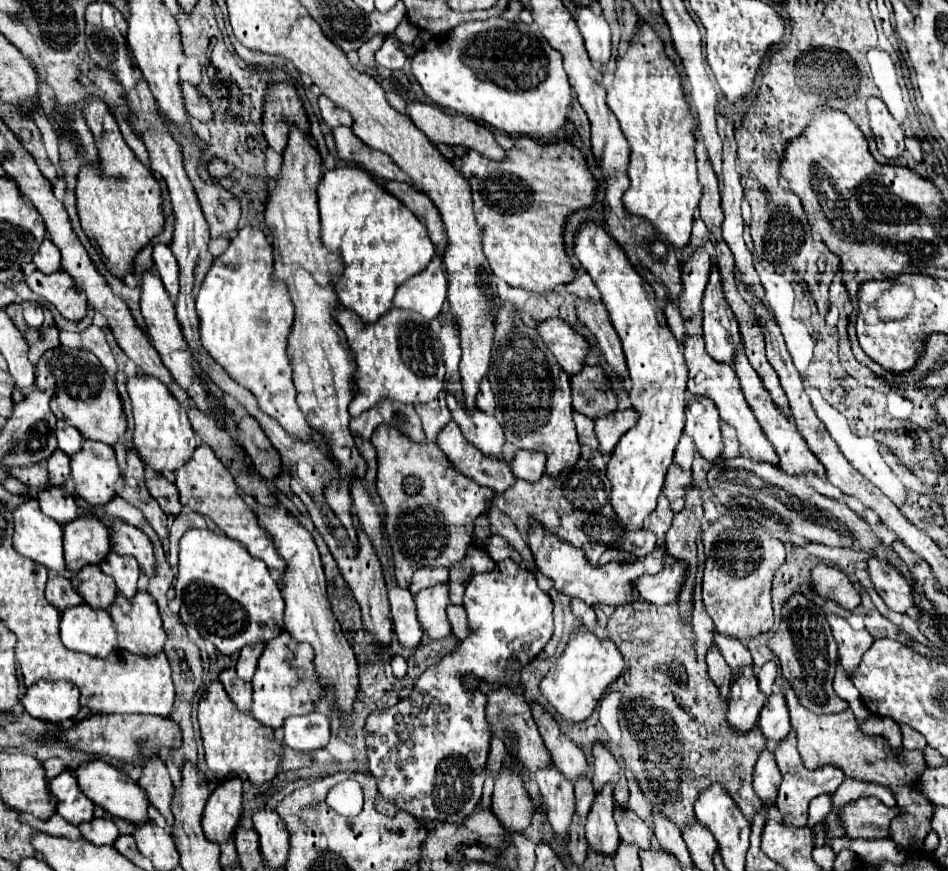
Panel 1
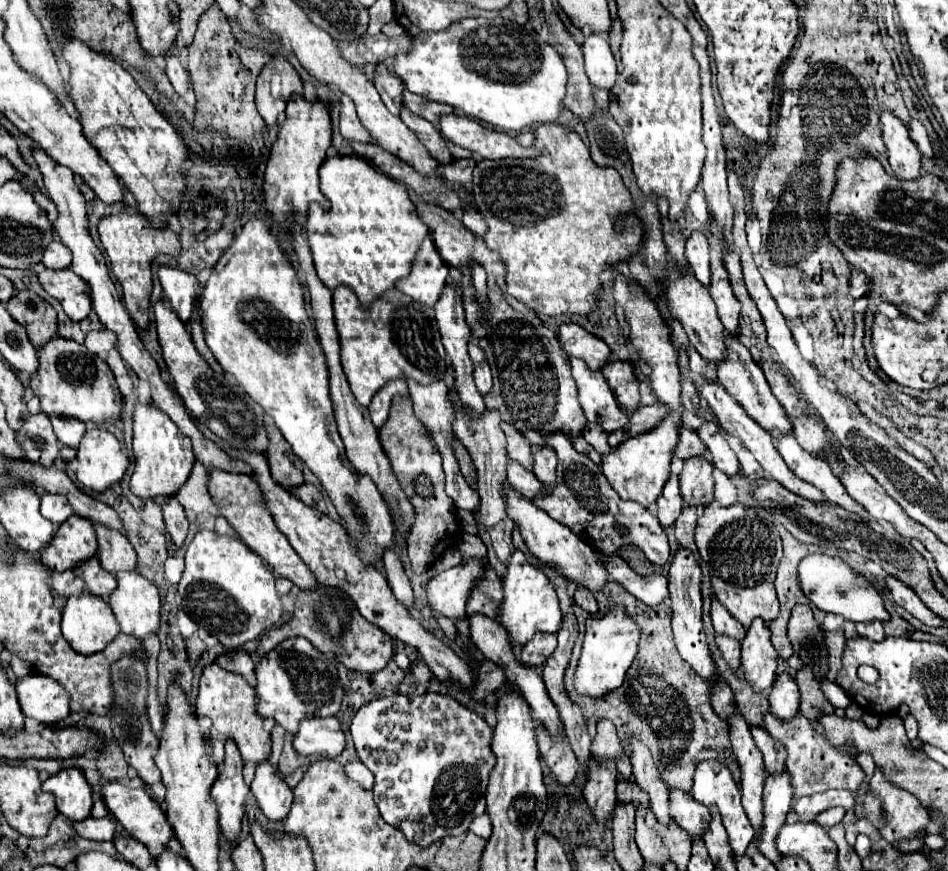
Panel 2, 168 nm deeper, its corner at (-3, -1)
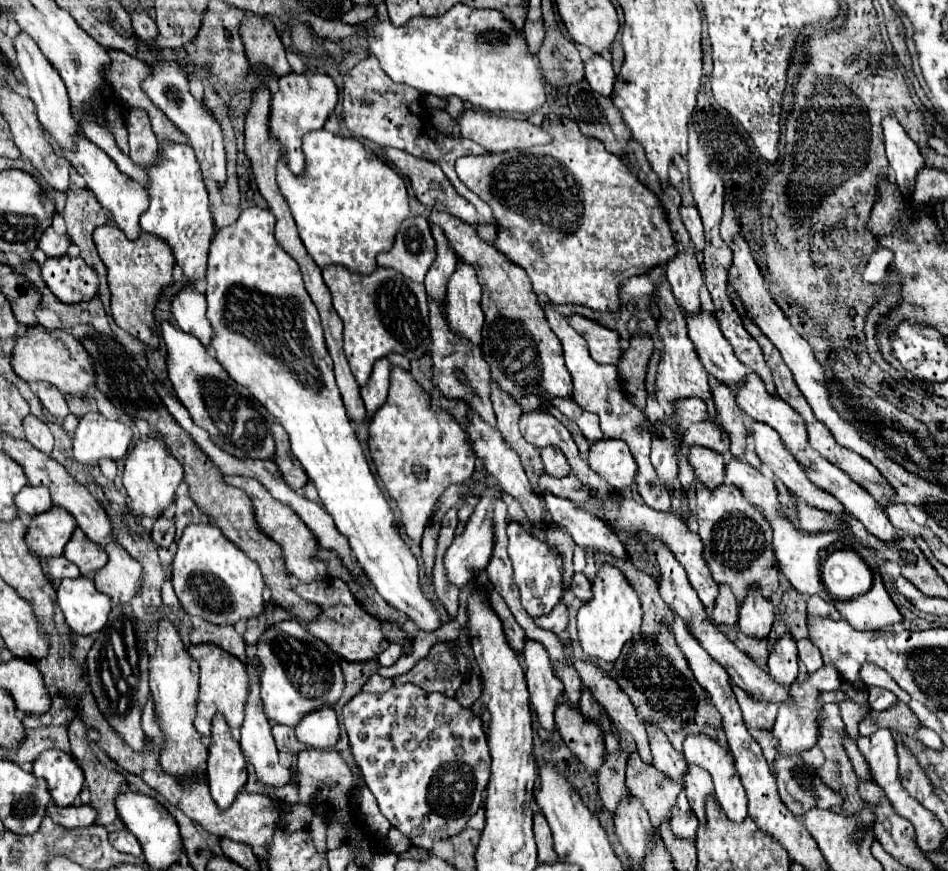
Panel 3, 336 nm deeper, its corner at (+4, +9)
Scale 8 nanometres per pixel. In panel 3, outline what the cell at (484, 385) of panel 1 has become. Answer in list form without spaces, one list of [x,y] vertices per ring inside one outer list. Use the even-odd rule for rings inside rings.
[[[458,258],[456,270],[448,280],[448,320],[452,328],[468,338],[472,344],[480,344],[480,332],[484,324],[484,312],[480,308],[482,288],[476,280],[476,272],[470,264]]]

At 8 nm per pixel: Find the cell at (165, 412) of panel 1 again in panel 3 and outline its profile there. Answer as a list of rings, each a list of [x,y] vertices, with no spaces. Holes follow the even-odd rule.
[[[150,436],[148,440],[138,440],[132,452],[128,454],[122,480],[124,480],[126,494],[130,498],[130,506],[128,506],[130,514],[136,516],[138,520],[142,518],[156,520],[158,516],[164,514],[168,504],[174,500],[176,488],[182,482],[182,466],[178,460],[170,456],[162,440],[156,440],[156,436]]]

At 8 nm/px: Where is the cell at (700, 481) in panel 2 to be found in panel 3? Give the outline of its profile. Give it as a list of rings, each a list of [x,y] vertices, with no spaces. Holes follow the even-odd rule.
[[[696,446],[696,448],[688,448],[688,460],[690,460],[698,480],[702,480],[710,490],[724,484],[726,460],[722,454]]]

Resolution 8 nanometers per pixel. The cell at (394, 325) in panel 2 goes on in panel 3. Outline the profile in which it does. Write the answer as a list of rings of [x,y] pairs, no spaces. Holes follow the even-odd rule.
[[[330,264],[322,268],[322,276],[332,292],[334,310],[344,322],[344,352],[350,370],[356,382],[362,386],[360,394],[368,414],[374,414],[388,396],[388,376],[392,364],[384,356],[398,352],[408,360],[418,360],[430,350],[428,302],[424,284],[416,284],[414,280],[400,276],[400,272],[382,266],[378,266],[368,276],[362,276],[348,272],[348,268],[344,266]]]

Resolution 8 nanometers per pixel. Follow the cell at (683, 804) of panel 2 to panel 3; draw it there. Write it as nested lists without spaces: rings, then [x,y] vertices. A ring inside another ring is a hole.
[[[650,726],[650,748],[652,748],[652,758],[654,758],[654,766],[672,776],[672,780],[682,780],[684,776],[684,768],[686,768],[686,760],[684,754],[674,750],[674,746],[668,742],[666,734],[660,728]]]

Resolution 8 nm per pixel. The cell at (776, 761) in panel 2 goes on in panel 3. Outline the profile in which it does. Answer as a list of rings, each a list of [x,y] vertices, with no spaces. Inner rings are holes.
[[[732,686],[732,688],[734,688],[734,696],[736,696],[738,704],[740,704],[744,722],[748,726],[752,726],[752,728],[772,728],[772,724],[776,720],[778,706],[768,704],[768,702],[758,702],[738,686]]]

